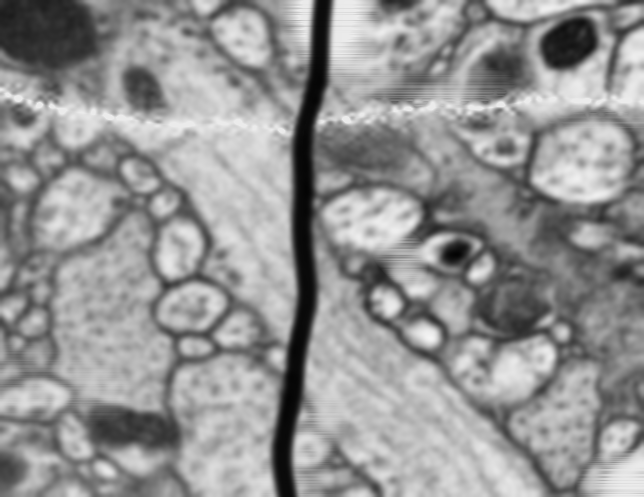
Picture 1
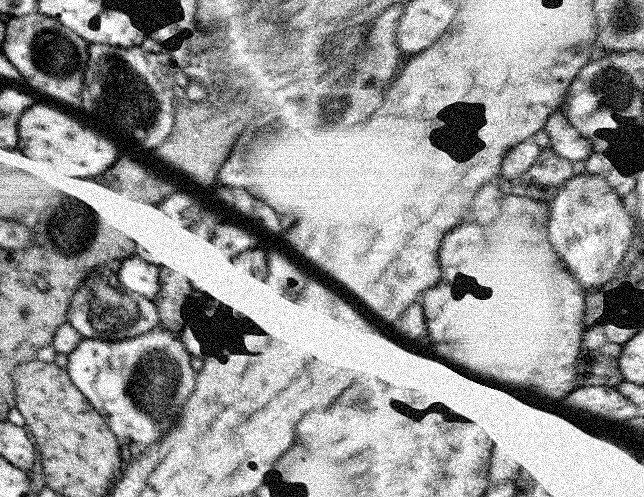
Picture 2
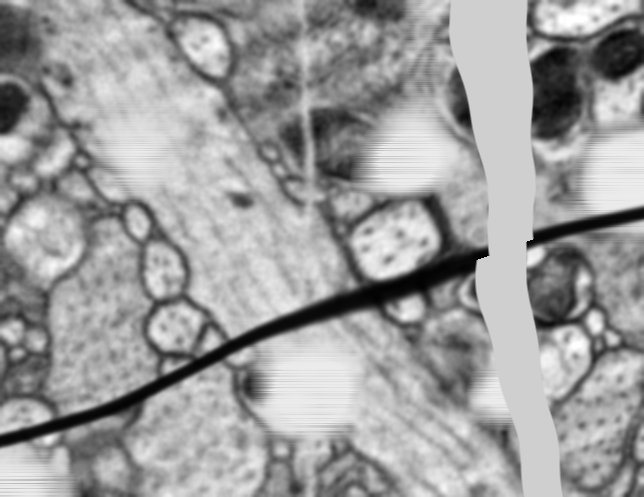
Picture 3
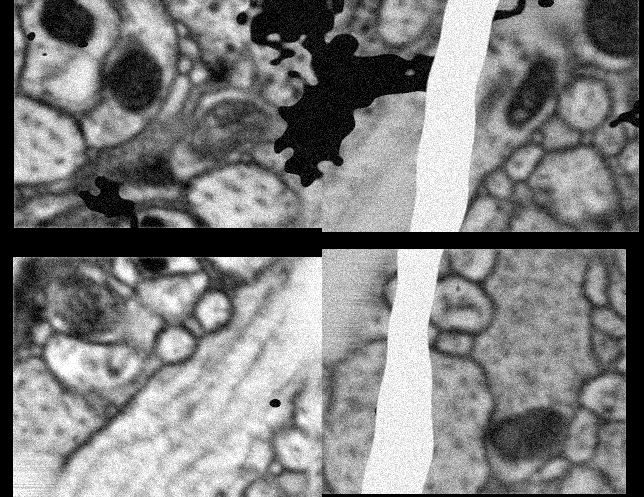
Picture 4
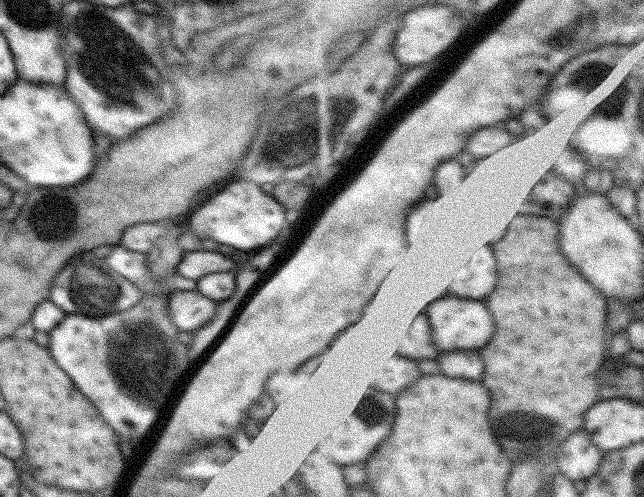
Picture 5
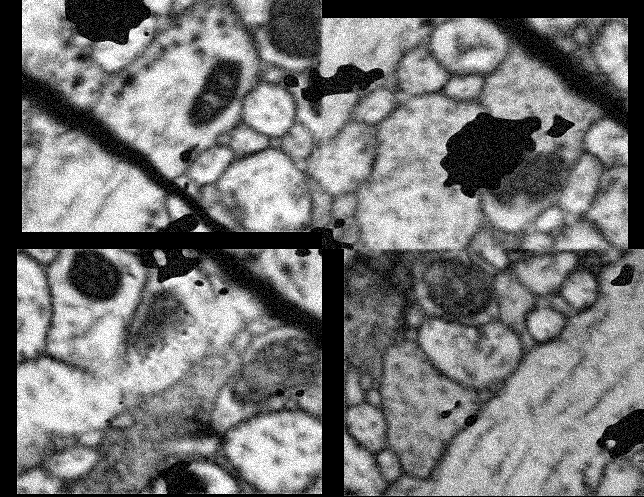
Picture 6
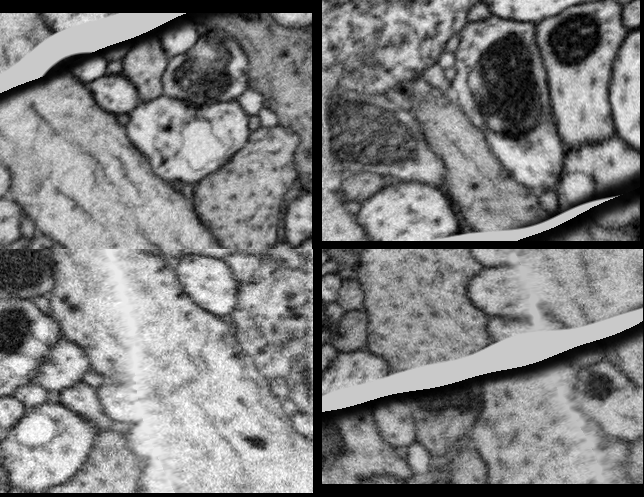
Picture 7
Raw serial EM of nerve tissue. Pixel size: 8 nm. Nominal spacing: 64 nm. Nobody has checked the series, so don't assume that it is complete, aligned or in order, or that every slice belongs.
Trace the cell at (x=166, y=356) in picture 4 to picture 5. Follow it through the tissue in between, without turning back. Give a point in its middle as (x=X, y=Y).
(x=189, y=309)

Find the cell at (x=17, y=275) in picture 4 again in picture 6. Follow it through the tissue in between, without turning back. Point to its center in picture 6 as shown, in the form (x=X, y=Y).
(x=42, y=489)

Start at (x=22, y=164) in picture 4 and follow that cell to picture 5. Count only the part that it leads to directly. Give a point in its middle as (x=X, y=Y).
(x=42, y=134)

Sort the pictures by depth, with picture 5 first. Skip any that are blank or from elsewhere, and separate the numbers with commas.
5, 2, 3, 7, 1, 6, 4

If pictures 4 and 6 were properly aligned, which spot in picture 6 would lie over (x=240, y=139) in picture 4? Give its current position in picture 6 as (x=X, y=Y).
(x=287, y=384)

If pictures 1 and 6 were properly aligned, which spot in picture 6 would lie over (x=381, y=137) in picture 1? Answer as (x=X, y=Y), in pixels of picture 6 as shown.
(x=275, y=357)

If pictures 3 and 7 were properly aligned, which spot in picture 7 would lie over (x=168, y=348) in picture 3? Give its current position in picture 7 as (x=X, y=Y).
(x=495, y=311)

